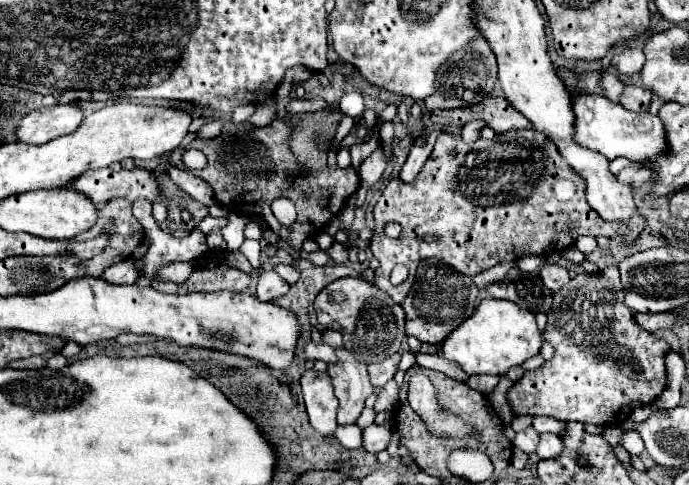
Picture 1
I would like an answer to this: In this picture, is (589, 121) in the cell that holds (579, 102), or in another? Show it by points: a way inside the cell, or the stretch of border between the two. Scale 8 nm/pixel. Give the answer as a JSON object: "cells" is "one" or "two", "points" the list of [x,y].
{"cells":"one","points":[[585,112]]}

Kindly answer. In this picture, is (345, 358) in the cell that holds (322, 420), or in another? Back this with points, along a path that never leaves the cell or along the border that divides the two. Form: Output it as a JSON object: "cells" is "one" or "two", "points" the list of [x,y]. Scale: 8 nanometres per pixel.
{"cells":"two","points":[[326,372],[329,375],[331,384],[333,385],[335,396],[338,400],[338,412],[336,415],[338,425]]}

